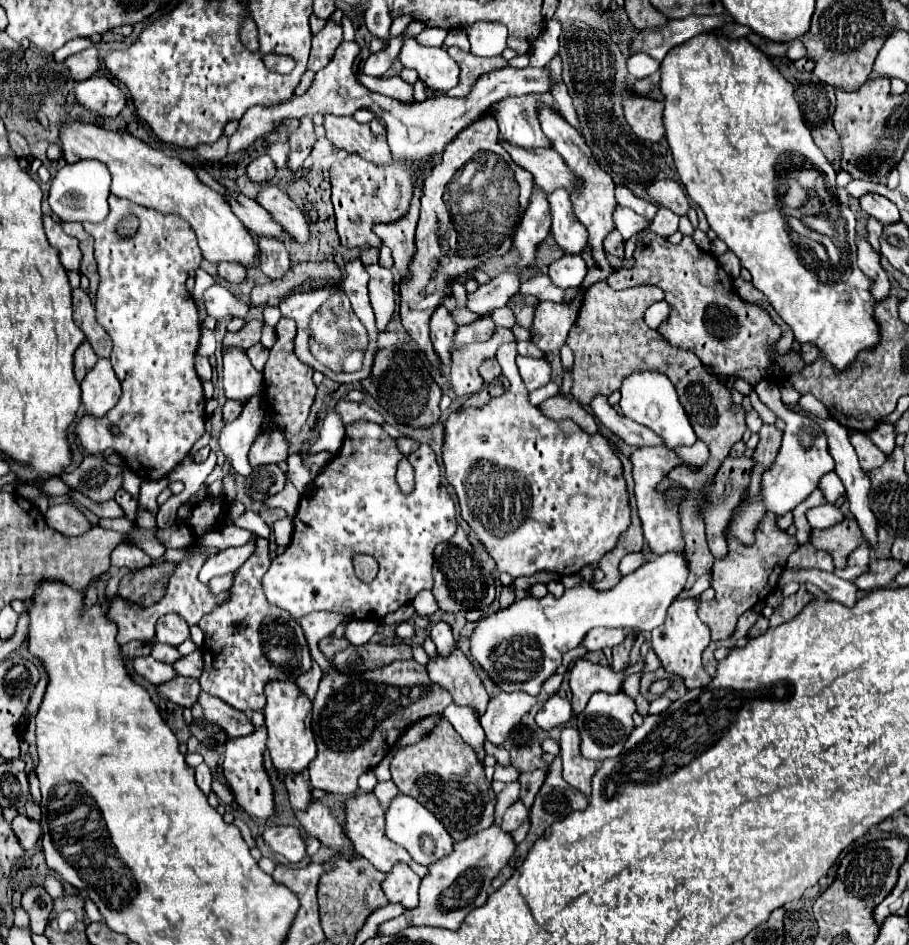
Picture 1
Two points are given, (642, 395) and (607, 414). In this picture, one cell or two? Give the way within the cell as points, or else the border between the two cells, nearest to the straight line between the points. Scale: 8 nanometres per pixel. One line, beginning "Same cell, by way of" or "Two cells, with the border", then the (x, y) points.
Two cells, with the border (621, 414), (653, 430), (659, 437), (663, 438), (668, 447)

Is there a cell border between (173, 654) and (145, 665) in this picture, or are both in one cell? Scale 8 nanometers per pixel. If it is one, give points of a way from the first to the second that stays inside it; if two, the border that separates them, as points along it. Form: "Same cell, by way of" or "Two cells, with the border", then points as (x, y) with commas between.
Two cells, with the border (150, 656), (152, 656), (152, 658), (155, 658), (156, 660), (173, 664)

